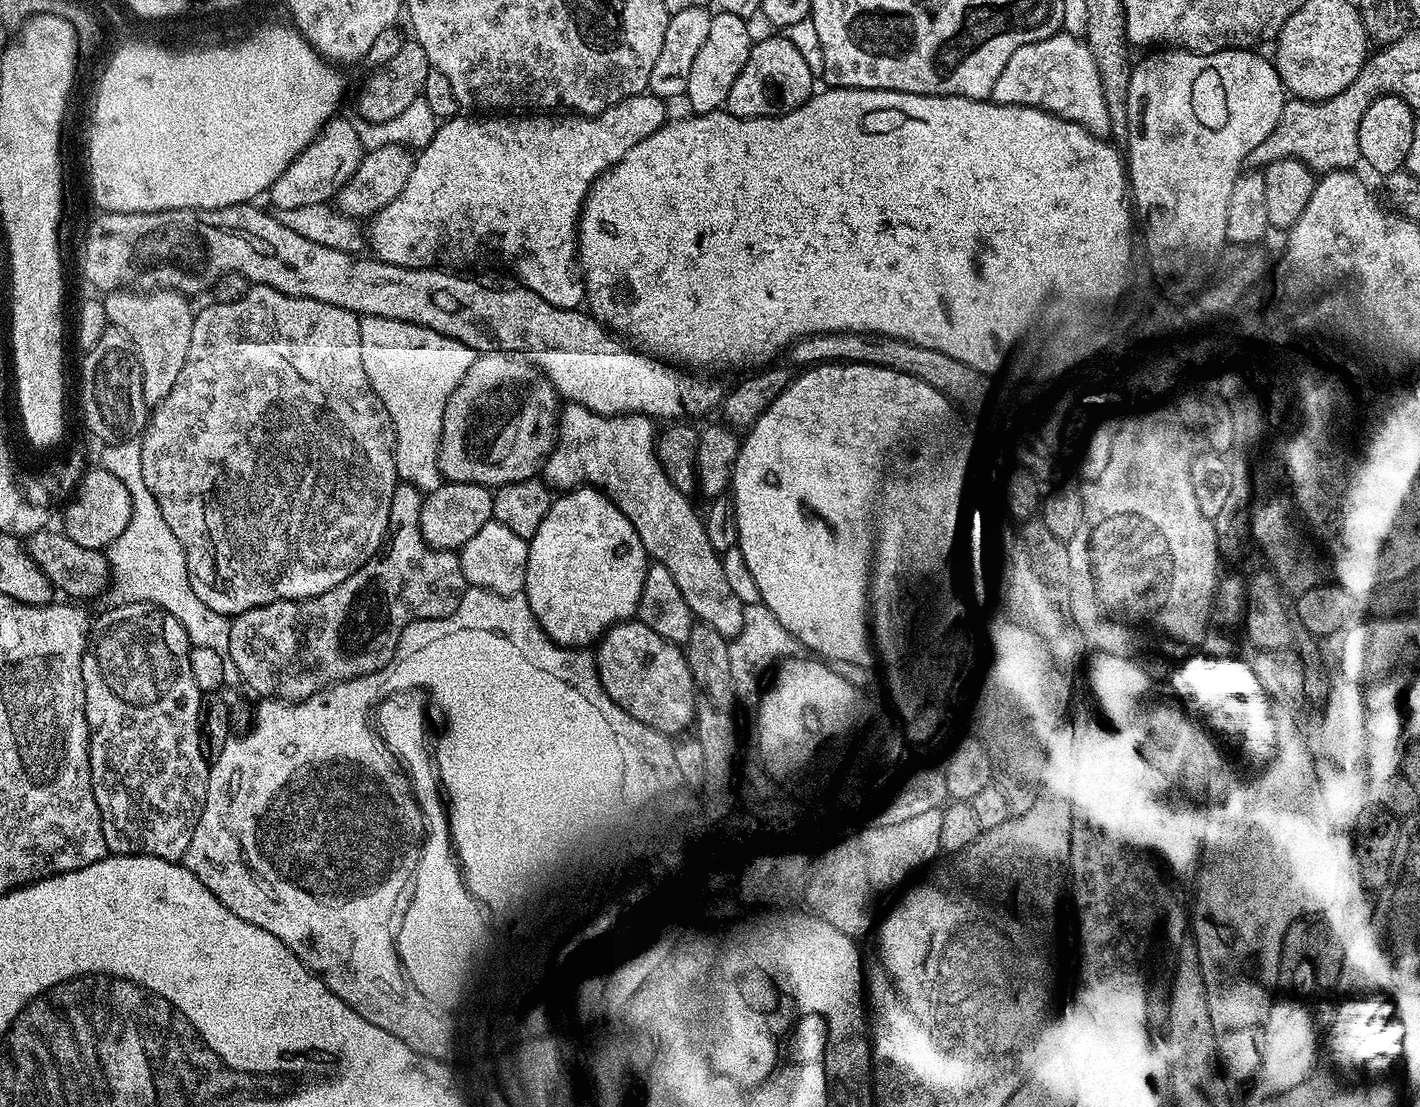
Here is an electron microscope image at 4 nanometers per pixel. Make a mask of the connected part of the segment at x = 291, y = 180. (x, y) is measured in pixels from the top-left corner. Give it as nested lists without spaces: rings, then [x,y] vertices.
[[[340,119],[329,120],[324,129],[273,182],[266,193],[267,199],[272,199],[273,209],[297,208],[307,204],[322,204],[331,201],[343,184],[358,170],[360,159],[366,151],[362,143],[361,129],[355,128],[348,120]]]

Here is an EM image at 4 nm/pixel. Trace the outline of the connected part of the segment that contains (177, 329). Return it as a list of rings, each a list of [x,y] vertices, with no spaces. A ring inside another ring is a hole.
[[[117,290],[103,297],[109,325],[126,330],[126,334],[132,339],[132,348],[136,351],[136,360],[140,364],[142,374],[144,402],[149,406],[159,404],[170,392],[186,363],[186,354],[190,350],[194,308],[184,300],[187,299],[181,293],[167,290]]]

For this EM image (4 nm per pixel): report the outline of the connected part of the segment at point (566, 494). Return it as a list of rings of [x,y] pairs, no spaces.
[[[576,486],[571,490],[561,491],[559,495],[560,497],[558,497],[557,500],[555,497],[555,499],[549,503],[548,509],[544,511],[544,516],[541,517],[528,540],[528,557],[524,562],[522,591],[525,598],[528,599],[528,605],[534,614],[534,618],[539,622],[542,626],[542,630],[553,642],[565,646],[580,646],[583,645],[582,642],[587,636],[595,632],[596,627],[598,627],[603,620],[609,619],[608,621],[611,621],[613,619],[611,616],[614,615],[615,612],[622,611],[623,608],[628,608],[628,610],[635,609],[636,599],[640,596],[642,573],[646,567],[646,553],[642,542],[638,538],[638,534],[634,530],[634,526],[626,518],[626,514],[622,514],[622,510],[618,510],[616,503],[608,496],[605,496],[600,489],[591,486]]]

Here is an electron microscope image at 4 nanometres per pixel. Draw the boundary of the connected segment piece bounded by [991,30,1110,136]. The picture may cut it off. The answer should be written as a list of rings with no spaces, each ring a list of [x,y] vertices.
[[[1063,30],[1055,32],[1045,40],[1030,42],[1014,50],[1014,54],[1010,54],[1010,62],[1002,66],[1002,74],[998,74],[994,82],[991,99],[998,104],[1021,104],[1041,108],[1043,112],[1073,120],[1075,124],[1080,124],[1096,136],[1104,136],[1110,126],[1110,112],[1106,110],[1106,94],[1102,94],[1102,78],[1098,78],[1094,54],[1090,54],[1087,43],[1081,37],[1071,36]]]

